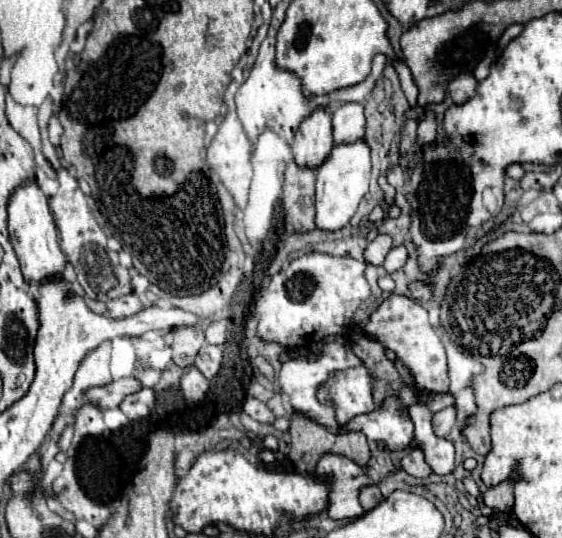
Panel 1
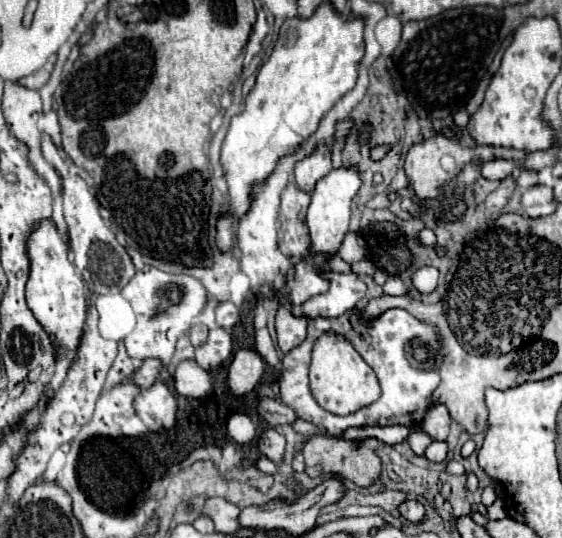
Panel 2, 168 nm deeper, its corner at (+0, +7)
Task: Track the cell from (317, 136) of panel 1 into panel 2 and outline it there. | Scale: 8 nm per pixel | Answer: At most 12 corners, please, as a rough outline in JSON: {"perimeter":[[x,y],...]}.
{"perimeter":[[330,146],[296,162],[296,184],[312,192],[332,170]]}

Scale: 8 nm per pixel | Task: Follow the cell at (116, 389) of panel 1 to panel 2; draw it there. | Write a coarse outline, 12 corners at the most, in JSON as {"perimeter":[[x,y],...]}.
{"perimeter":[[144,360],[128,382],[150,388],[158,378],[158,360]]}

